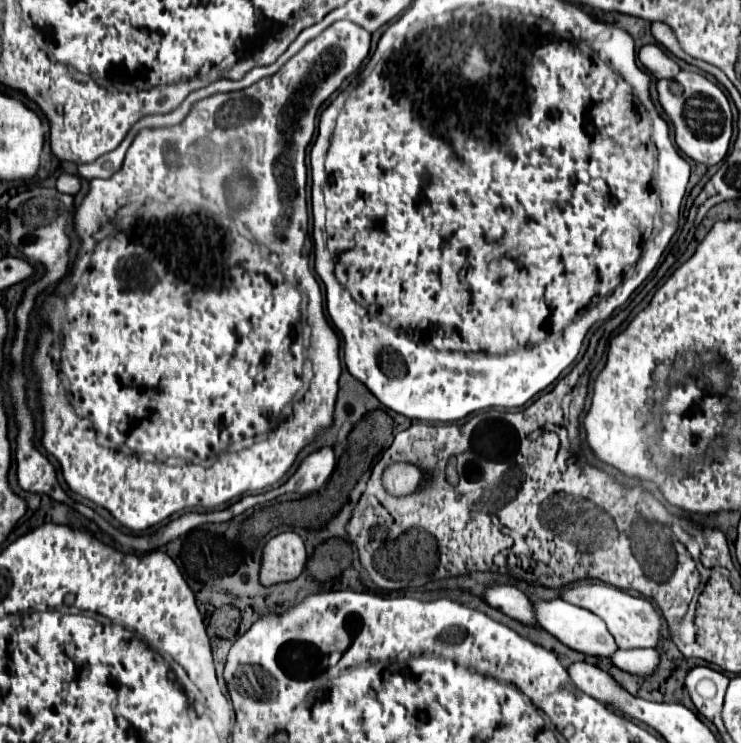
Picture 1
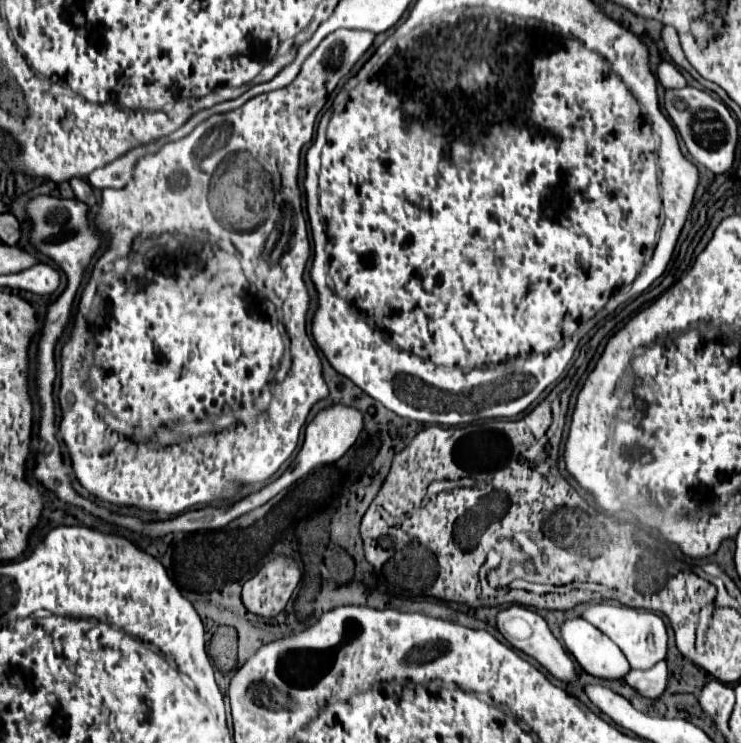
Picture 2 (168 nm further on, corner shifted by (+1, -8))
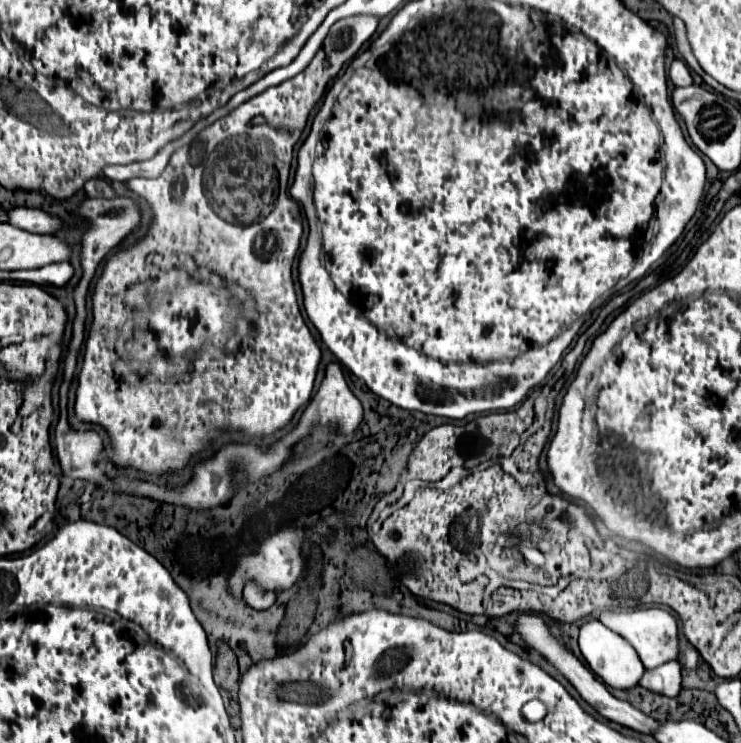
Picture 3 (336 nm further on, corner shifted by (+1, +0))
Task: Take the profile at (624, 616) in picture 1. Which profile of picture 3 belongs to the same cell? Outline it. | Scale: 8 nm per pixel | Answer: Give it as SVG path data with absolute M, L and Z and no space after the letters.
M659 607L649 609L617 609L617 611L601 611L599 621L609 629L623 635L639 653L645 669L655 669L667 661L679 659L679 625L677 619Z

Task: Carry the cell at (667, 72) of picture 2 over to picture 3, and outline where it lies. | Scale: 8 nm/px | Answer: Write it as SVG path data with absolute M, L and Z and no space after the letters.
M675 59L675 61L671 63L669 77L671 77L671 81L673 81L677 87L693 85L693 77L691 77L691 73L689 73L689 67L687 67L687 63L681 61L681 59Z

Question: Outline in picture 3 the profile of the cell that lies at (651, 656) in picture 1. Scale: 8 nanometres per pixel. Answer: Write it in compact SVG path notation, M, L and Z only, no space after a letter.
M669 661L653 671L645 671L645 675L641 679L641 687L649 689L653 693L659 693L659 695L677 697L679 691L683 689L679 661Z

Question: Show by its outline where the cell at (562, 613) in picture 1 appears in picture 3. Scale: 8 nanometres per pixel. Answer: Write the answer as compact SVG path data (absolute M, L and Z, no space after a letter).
M587 621L583 627L581 627L581 633L579 633L579 649L587 661L587 665L591 667L591 671L609 687L613 689L633 689L639 685L643 673L645 673L645 667L637 655L637 651L633 649L633 645L629 645L625 641L625 637L621 637L619 633L615 631L609 631L609 627L605 627L601 621Z

